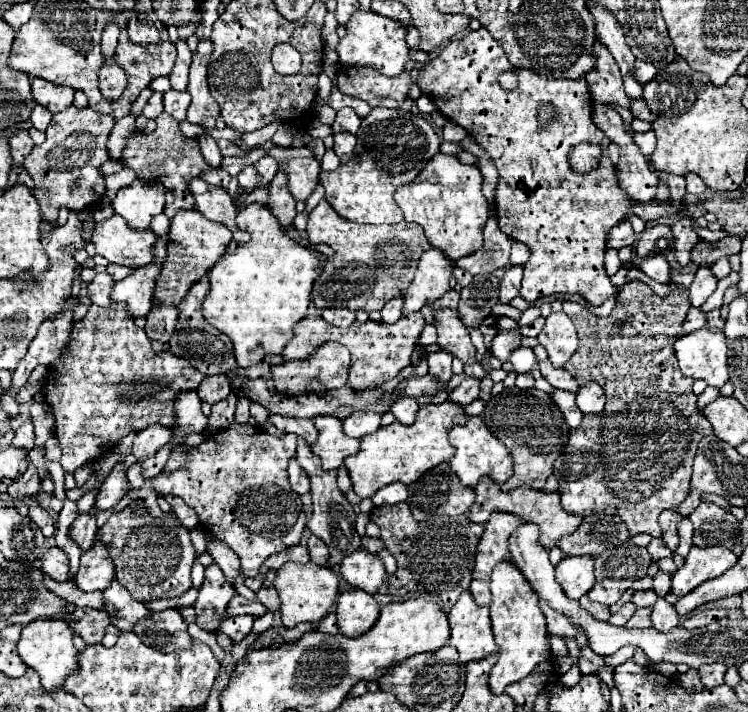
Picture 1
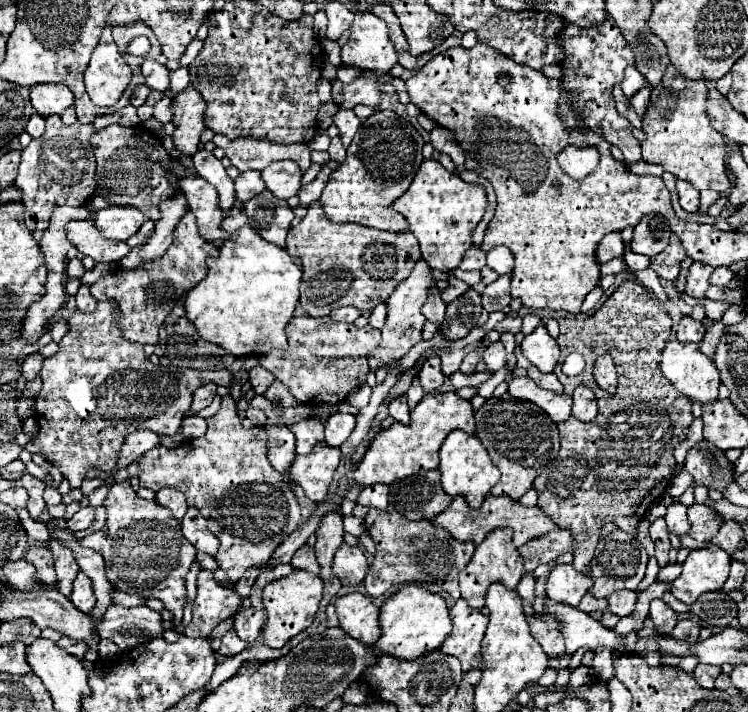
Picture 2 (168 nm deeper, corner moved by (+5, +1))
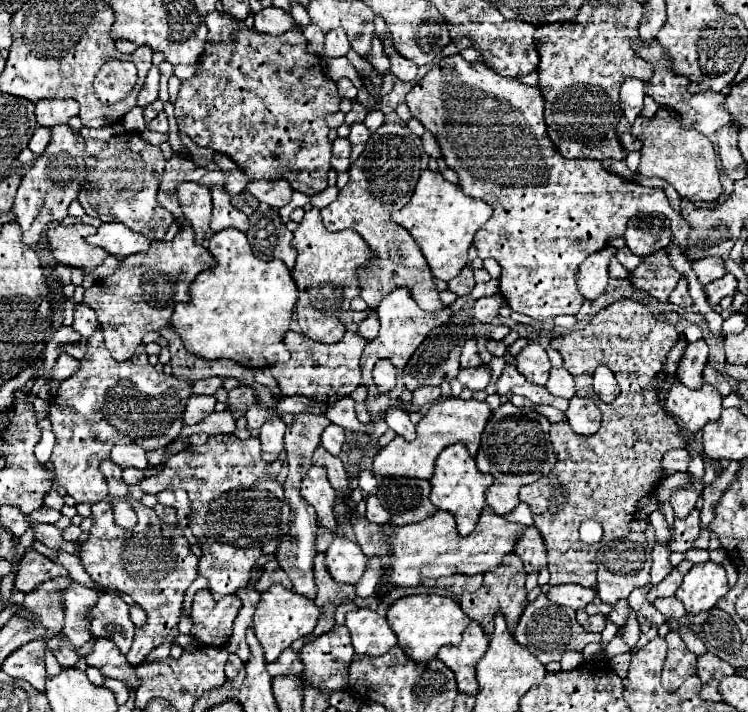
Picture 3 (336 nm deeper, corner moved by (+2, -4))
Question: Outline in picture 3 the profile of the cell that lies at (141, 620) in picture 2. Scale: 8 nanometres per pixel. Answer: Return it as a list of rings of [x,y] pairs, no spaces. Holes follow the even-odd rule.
[[[99,595],[95,607],[91,609],[89,631],[93,637],[111,639],[121,653],[127,653],[135,631],[135,625],[129,619],[129,605],[117,595]]]

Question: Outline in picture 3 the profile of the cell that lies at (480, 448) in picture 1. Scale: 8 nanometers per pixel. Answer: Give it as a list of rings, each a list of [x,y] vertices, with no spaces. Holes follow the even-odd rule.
[[[455,443],[447,447],[443,453],[439,453],[439,457],[435,459],[433,477],[429,481],[431,481],[431,503],[439,511],[447,511],[455,517],[459,535],[463,537],[469,535],[481,515],[481,509],[485,507],[485,491],[493,483],[493,477],[479,473],[479,469],[475,467],[475,459],[467,453],[465,445]]]

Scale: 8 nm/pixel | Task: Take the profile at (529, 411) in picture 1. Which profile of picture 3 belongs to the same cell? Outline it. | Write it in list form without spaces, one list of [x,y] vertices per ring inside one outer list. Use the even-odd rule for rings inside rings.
[[[511,403],[501,405],[493,411],[481,439],[479,453],[475,457],[481,473],[493,475],[493,485],[487,489],[487,505],[497,515],[507,515],[519,505],[519,489],[547,475],[555,465],[555,453],[549,441],[551,423],[525,407],[515,407]]]

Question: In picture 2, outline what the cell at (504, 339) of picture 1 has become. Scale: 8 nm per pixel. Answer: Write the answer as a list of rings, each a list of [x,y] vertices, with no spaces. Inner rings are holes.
[[[498,340],[494,344],[490,344],[484,354],[482,354],[482,360],[486,362],[488,370],[500,370],[506,366],[506,348],[504,344]]]

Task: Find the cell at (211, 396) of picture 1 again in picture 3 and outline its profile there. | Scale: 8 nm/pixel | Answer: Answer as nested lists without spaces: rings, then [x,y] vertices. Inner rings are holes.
[[[191,395],[191,399],[187,399],[187,407],[183,413],[183,423],[185,425],[195,425],[201,419],[205,419],[207,415],[211,415],[215,411],[215,397],[209,395]]]

